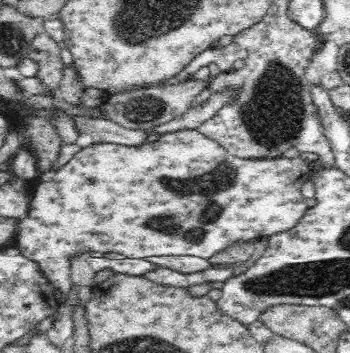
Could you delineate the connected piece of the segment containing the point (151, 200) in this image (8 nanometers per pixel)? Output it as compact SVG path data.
M187 129L174 133L161 135L156 141L144 142L139 146L128 146L118 144L97 144L76 149L76 155L66 165L59 170L51 171L52 179L50 181L42 179L34 191L34 197L28 201L30 204L30 213L27 213L26 219L19 220L17 229L16 246L21 255L35 261L39 266L40 272L43 272L48 283L56 289L56 296L60 303L64 304L68 293L73 286L70 280L70 257L76 254L90 251L99 251L100 253L122 253L124 257L140 258L152 256L196 256L209 260L214 254L241 244L242 242L252 242L258 237L271 236L282 233L284 230L292 229L304 217L308 209L304 202L301 187L304 182L312 179L314 171L310 169L310 163L303 158L288 159L280 158L238 158L233 157L217 141L202 135L197 129Z

